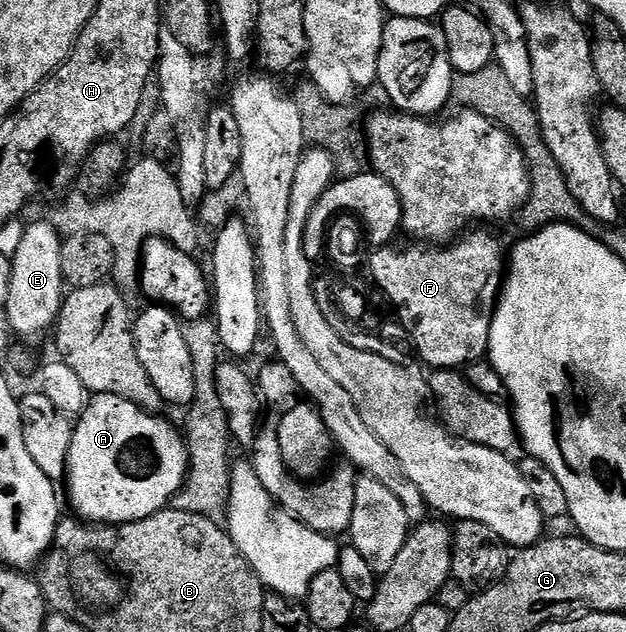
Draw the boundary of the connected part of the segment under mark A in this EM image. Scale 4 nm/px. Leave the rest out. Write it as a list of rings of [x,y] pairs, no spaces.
[[[96,393],[94,397],[86,403],[82,413],[78,415],[71,432],[71,448],[69,450],[69,456],[67,457],[67,473],[65,475],[67,494],[71,497],[72,508],[76,510],[72,511],[74,511],[80,519],[86,520],[91,524],[106,524],[108,526],[121,526],[124,522],[145,520],[149,516],[153,516],[157,511],[164,509],[164,507],[170,503],[171,499],[174,498],[175,493],[183,487],[189,471],[189,453],[184,435],[180,433],[180,431],[178,434],[165,419],[159,417],[163,416],[150,410],[142,410],[137,404],[133,404],[129,400],[125,400],[116,394]]]

